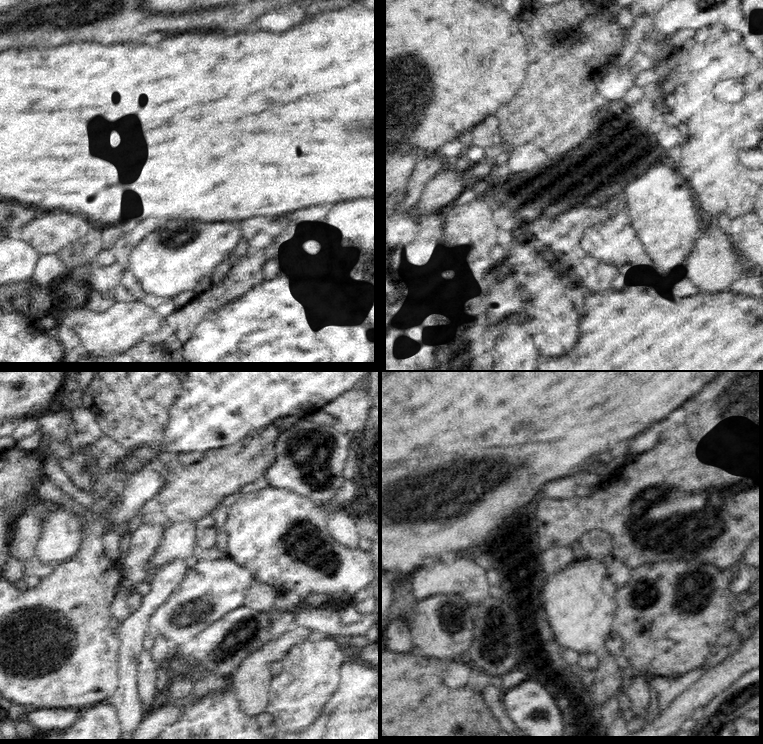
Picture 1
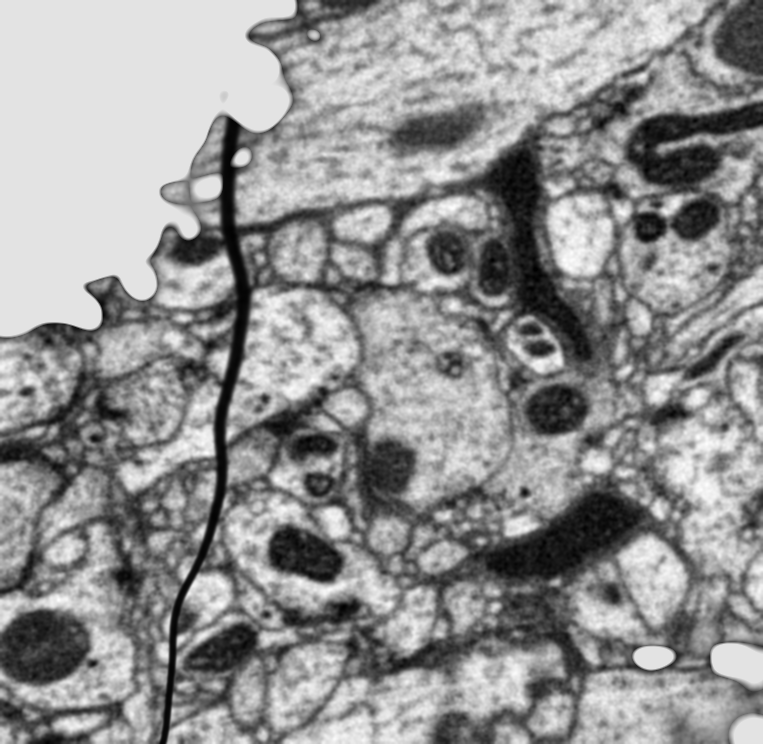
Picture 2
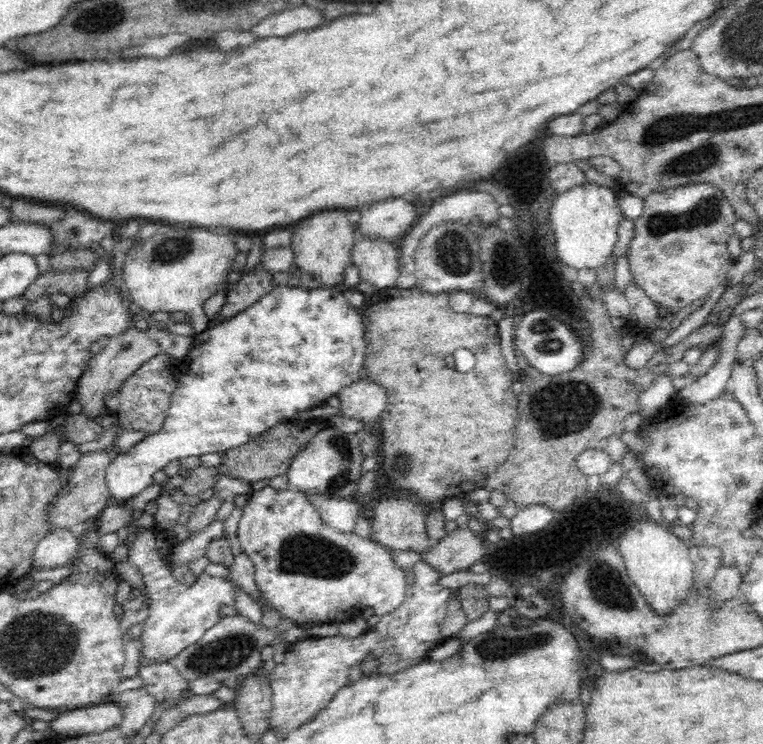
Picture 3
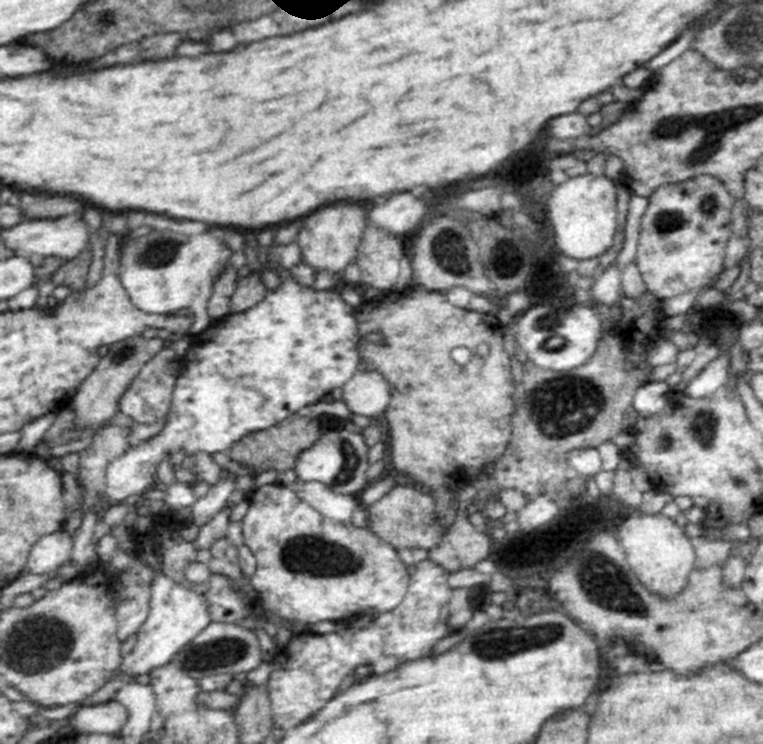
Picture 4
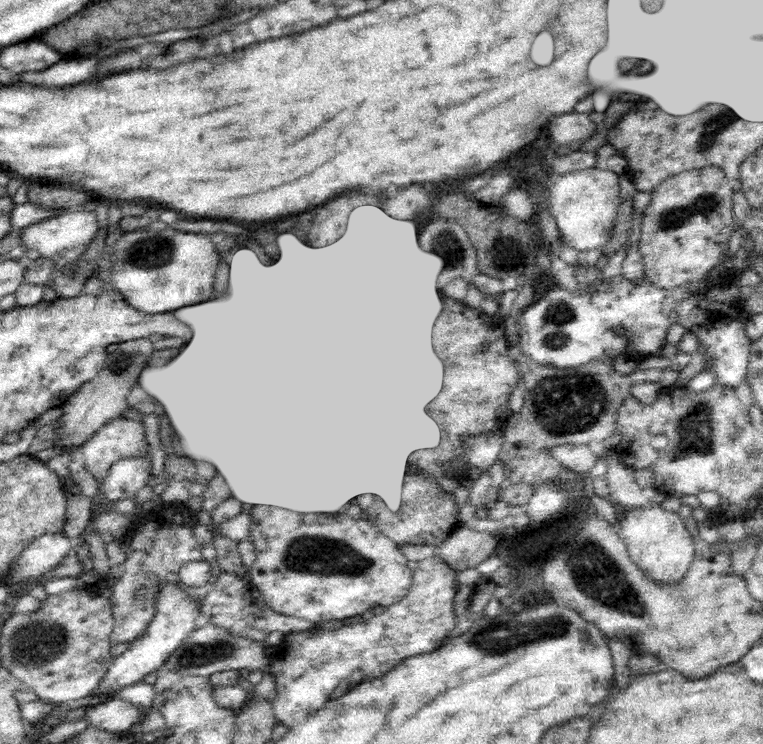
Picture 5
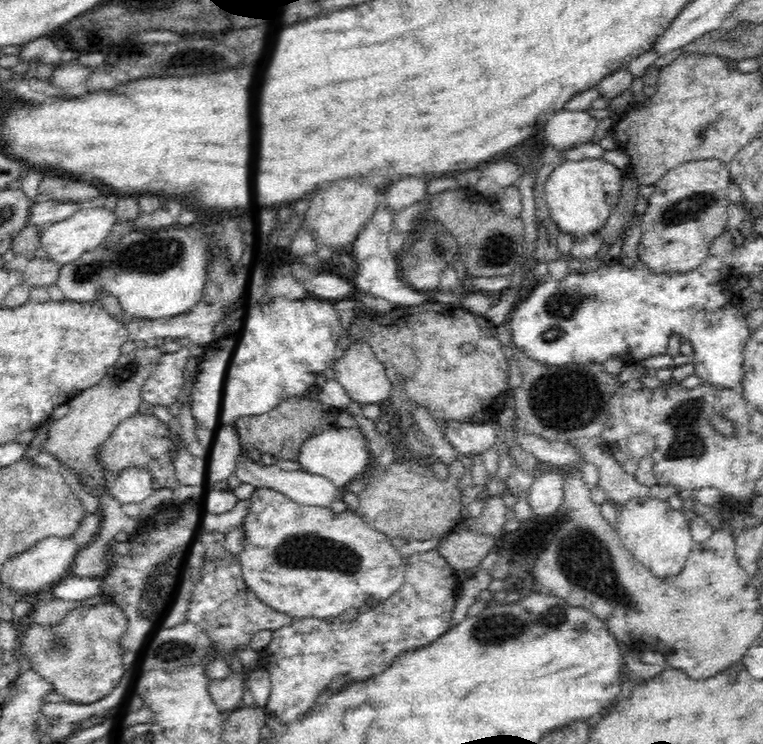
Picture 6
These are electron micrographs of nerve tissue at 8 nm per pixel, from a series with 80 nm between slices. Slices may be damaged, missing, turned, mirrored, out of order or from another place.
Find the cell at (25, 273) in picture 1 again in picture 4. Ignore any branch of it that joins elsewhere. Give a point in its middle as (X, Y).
(6, 278)

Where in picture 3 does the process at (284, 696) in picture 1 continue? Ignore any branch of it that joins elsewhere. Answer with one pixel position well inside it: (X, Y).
(314, 672)

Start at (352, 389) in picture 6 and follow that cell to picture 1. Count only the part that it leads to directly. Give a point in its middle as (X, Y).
(352, 411)

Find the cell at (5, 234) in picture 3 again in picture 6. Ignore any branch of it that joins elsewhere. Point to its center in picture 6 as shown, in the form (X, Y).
(65, 240)

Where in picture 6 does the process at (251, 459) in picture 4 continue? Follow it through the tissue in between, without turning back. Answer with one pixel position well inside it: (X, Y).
(281, 432)

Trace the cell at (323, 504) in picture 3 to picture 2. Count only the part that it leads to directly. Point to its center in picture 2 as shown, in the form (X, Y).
(334, 519)

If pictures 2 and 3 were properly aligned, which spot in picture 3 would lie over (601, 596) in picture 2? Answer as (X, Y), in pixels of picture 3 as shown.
(606, 597)

